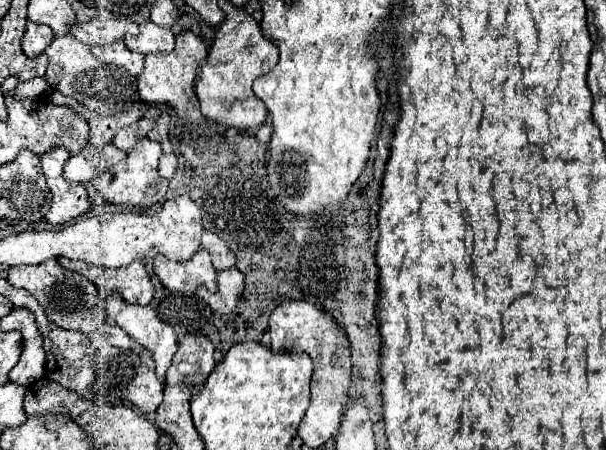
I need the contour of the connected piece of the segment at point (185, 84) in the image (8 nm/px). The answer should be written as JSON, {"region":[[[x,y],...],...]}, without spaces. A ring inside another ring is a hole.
{"region":[[[181,32],[177,34],[175,48],[171,52],[163,54],[147,54],[145,56],[145,68],[139,74],[139,96],[147,104],[159,104],[167,102],[169,106],[175,108],[175,112],[185,118],[185,110],[189,104],[199,106],[199,100],[195,96],[195,76],[199,64],[207,58],[207,46],[203,44],[201,36],[195,36],[193,32]]]}

